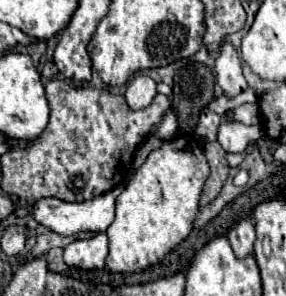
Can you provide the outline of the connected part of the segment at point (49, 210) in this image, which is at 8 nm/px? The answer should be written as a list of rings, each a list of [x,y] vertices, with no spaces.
[[[112,189],[92,201],[82,203],[66,203],[54,197],[40,199],[32,209],[32,217],[50,231],[66,237],[80,231],[104,233],[114,221],[114,201],[118,193],[120,189]]]

